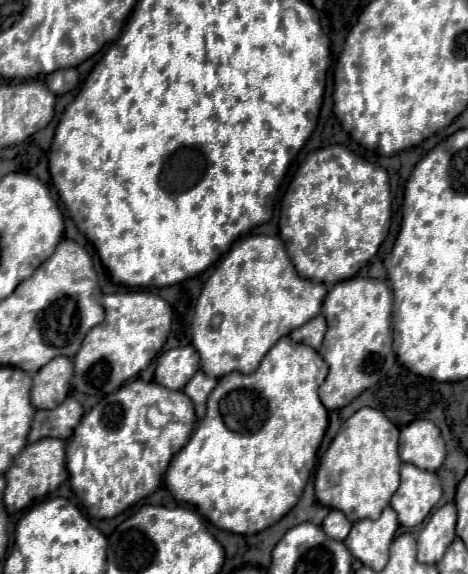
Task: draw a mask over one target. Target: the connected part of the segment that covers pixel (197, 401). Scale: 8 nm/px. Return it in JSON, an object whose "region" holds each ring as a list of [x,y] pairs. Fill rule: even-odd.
{"region":[[[198,371],[192,381],[188,381],[188,385],[184,387],[184,393],[192,399],[194,409],[196,409],[196,417],[202,419],[206,413],[206,399],[210,395],[210,391],[216,387],[218,379],[208,377],[204,371]]]}

